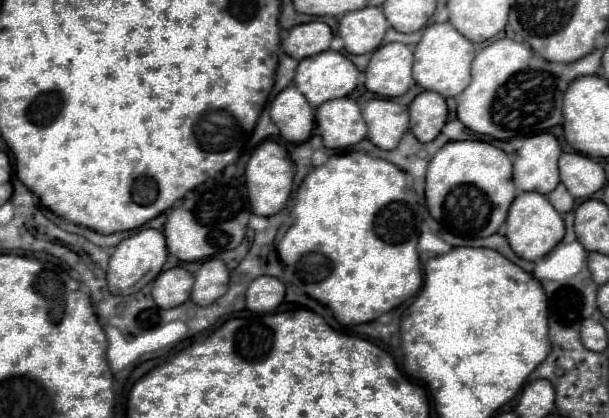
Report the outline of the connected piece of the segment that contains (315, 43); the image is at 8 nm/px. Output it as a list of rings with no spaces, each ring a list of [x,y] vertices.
[[[314,20],[288,30],[286,38],[282,40],[282,50],[292,58],[302,60],[306,56],[326,52],[330,48],[330,40],[332,40],[330,26],[320,20]]]

